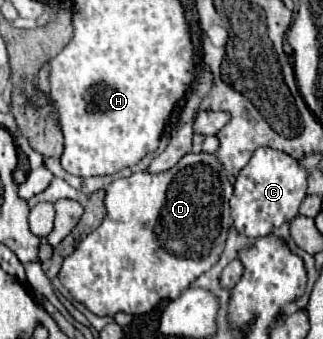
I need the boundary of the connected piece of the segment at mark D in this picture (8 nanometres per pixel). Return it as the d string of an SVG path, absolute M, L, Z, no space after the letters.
M188 153L184 155L172 169L164 171L164 173L158 173L158 175L150 175L146 171L140 171L140 173L134 173L126 179L116 179L114 183L110 183L106 187L106 197L104 197L104 207L106 207L106 217L104 221L100 223L98 229L94 229L90 235L86 235L74 249L72 255L68 255L64 259L64 265L60 269L60 283L70 291L70 295L82 303L86 309L90 309L92 313L96 315L110 315L114 317L116 313L130 313L130 315L142 315L142 313L148 313L152 311L162 299L176 299L180 297L180 293L184 289L190 287L192 281L196 281L202 273L206 273L220 257L220 253L224 251L224 241L226 241L226 235L228 235L228 229L232 227L232 217L230 217L230 205L228 205L228 199L232 195L232 183L228 181L226 173L224 173L224 167L220 165L220 161L216 159L216 155L208 155L208 153Z

